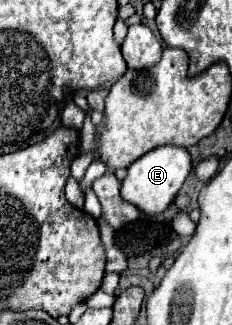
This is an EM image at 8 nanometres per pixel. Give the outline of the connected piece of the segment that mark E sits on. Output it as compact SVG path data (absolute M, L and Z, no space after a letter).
M159 146L129 166L127 176L121 182L121 198L127 200L129 204L135 204L141 212L145 212L149 216L161 214L171 206L171 202L175 200L175 196L177 196L179 188L183 186L189 172L191 172L191 156L185 148L179 148L179 146L161 148Z

